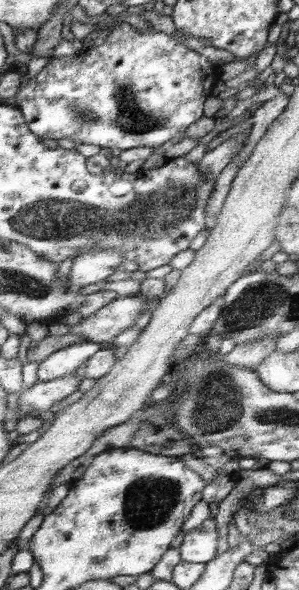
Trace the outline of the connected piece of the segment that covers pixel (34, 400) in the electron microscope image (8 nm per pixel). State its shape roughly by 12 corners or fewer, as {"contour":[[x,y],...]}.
{"contour":[[76,372],[37,381],[21,392],[16,411],[39,415],[79,391]]}

